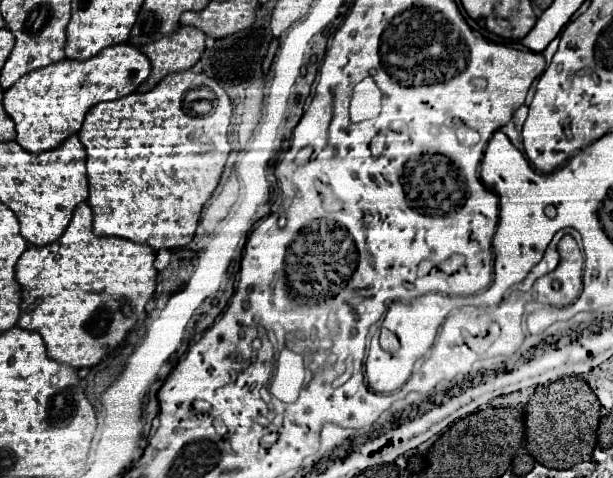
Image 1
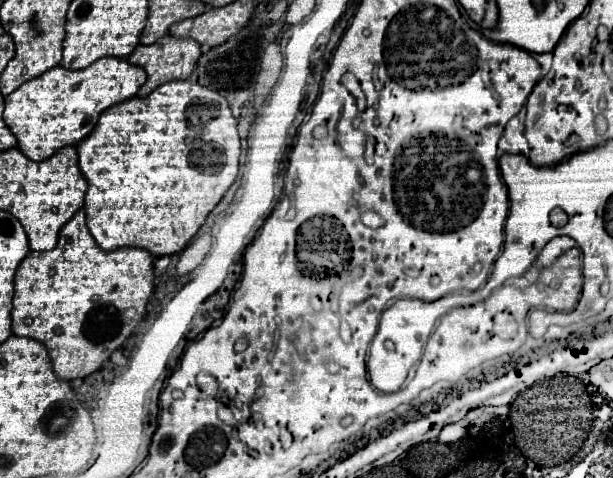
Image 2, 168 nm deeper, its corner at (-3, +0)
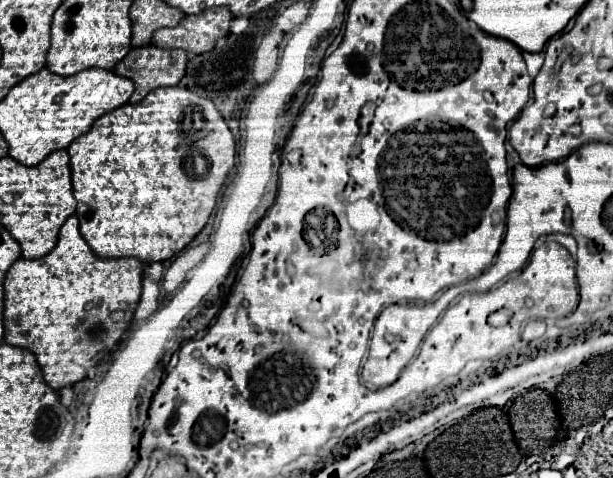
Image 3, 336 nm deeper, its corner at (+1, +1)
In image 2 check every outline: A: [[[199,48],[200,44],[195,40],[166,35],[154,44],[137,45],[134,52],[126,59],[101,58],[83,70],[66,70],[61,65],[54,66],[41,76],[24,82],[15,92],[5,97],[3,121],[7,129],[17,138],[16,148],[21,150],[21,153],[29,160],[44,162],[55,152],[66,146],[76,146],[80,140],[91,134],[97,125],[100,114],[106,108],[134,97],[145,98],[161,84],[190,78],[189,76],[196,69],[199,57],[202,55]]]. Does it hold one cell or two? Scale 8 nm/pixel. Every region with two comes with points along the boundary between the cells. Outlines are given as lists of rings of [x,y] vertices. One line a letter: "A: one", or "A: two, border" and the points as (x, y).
A: two, border (125, 59), (138, 66), (146, 75), (146, 79), (136, 92), (136, 96)

